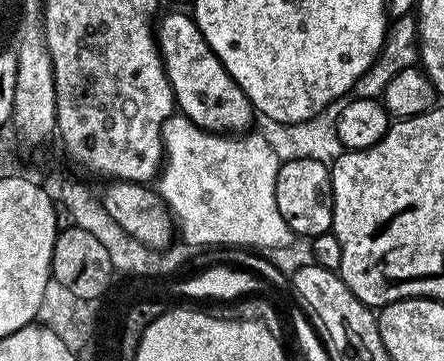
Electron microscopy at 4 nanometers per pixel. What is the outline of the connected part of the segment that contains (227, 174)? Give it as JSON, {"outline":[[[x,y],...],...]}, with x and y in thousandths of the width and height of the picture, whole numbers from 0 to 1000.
{"outline":[[[408,310],[387,313],[367,346],[367,424],[372,446],[356,485],[354,535],[385,582],[399,648],[414,673],[464,681],[568,681],[574,693],[604,698],[655,681],[660,651],[651,620],[624,576],[624,476],[631,465],[626,432],[606,410],[588,366],[550,368],[545,377],[477,371],[435,343]]]}

